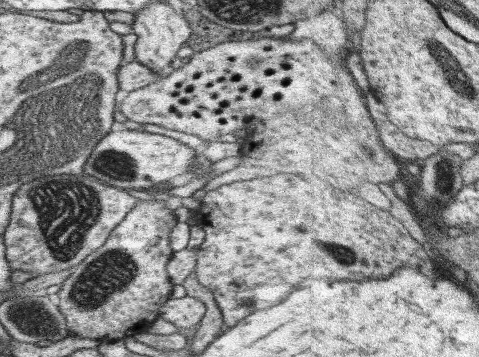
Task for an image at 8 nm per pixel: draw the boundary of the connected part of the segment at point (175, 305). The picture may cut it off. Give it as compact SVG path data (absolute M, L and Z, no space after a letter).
M169 297L159 309L158 317L175 325L180 331L196 327L196 323L202 319L204 312L205 305L196 298Z

